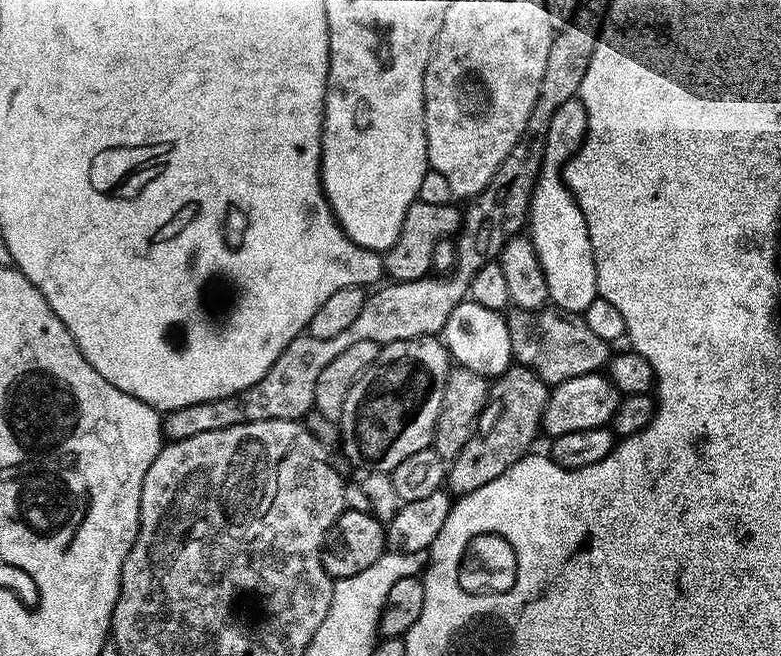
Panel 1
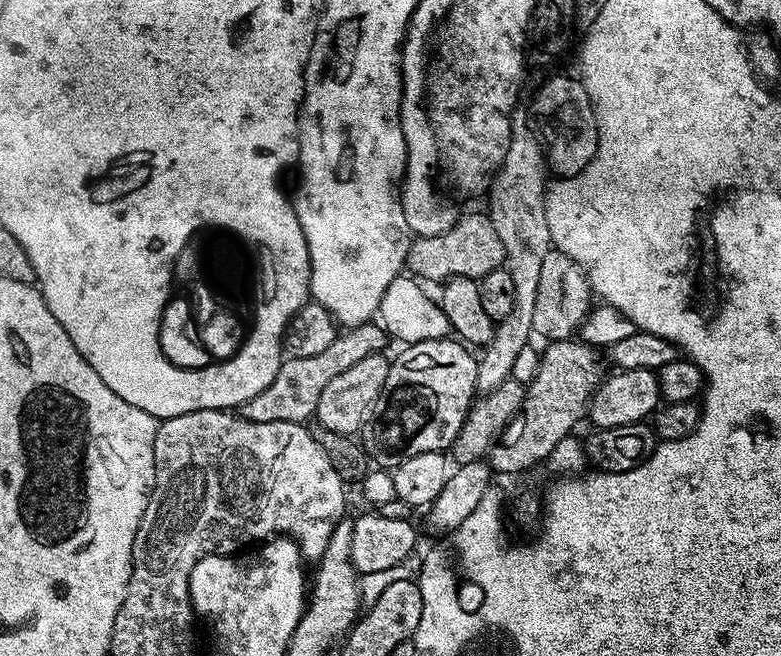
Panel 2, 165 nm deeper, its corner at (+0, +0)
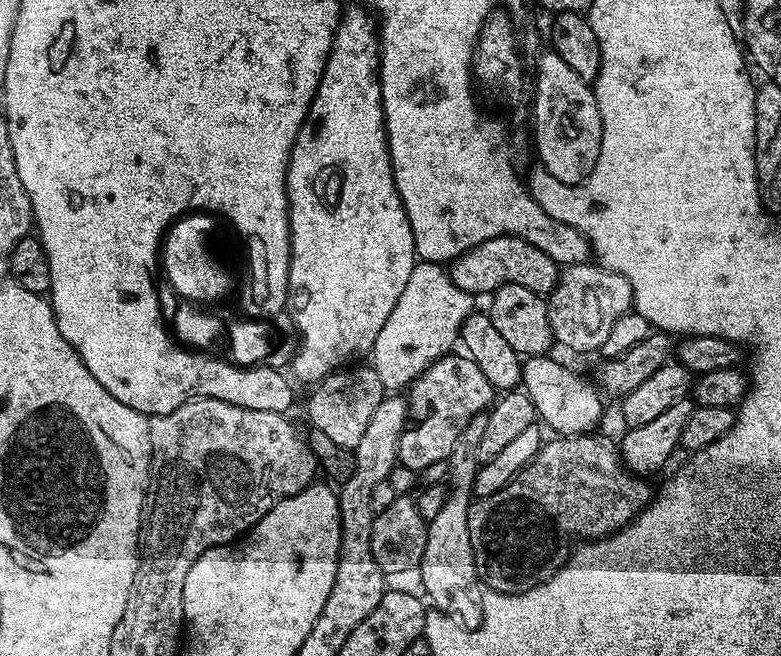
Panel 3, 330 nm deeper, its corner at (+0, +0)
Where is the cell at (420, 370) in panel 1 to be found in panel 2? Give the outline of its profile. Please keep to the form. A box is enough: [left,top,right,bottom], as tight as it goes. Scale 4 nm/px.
[358,339,478,470]

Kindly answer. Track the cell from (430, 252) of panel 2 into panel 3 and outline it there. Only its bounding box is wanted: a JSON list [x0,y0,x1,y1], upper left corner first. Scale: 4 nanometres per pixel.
[450,236,561,294]

